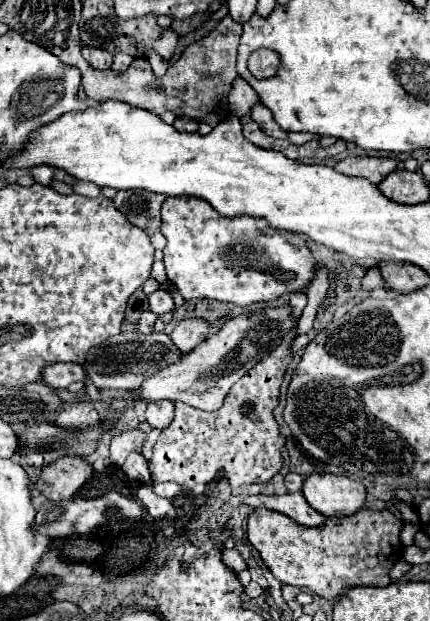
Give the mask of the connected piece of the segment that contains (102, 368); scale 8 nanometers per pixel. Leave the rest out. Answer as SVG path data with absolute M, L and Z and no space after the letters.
M120 332L118 336L112 336L104 340L100 346L90 348L86 356L86 376L96 384L96 388L112 388L112 390L136 390L142 380L156 374L158 370L166 368L168 364L174 364L182 358L180 350L172 344L172 340L166 334L142 334L142 332Z

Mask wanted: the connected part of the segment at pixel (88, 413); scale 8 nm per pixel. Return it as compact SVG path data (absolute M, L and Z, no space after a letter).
M76 402L58 414L56 424L66 428L88 428L98 420L100 420L100 414L92 402Z

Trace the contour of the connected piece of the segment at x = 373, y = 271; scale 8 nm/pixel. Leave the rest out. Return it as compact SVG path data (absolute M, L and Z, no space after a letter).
M374 266L370 268L370 272L364 276L362 280L362 288L364 290L374 290L374 288L384 288L384 280L382 280L382 274L380 270Z

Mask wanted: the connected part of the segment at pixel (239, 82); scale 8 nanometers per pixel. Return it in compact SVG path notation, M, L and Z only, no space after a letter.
M236 78L236 80L234 80L234 86L232 86L232 90L230 90L230 96L228 96L228 104L230 104L232 114L238 116L238 118L242 118L242 116L250 114L250 108L252 108L256 102L260 102L260 100L258 100L254 88L250 88L246 80Z

